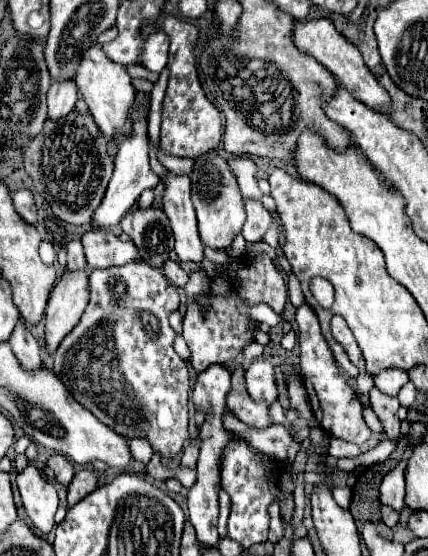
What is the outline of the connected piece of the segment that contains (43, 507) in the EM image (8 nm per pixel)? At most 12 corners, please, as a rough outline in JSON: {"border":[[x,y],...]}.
{"border":[[36,466],[16,476],[32,524],[50,534],[58,494]]}

